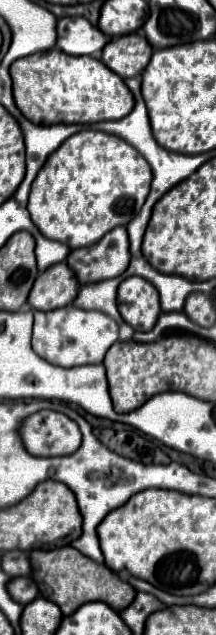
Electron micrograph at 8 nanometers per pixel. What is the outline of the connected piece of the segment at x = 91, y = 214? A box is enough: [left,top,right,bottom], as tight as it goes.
[28,131,152,249]

